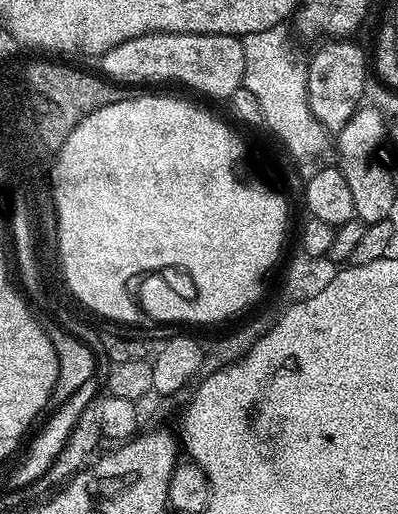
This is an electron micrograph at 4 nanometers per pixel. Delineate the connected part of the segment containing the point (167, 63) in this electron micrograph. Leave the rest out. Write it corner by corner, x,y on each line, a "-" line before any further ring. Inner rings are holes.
151,33
115,45
110,51
100,56
100,74
118,84
125,83
182,83
193,91
202,91
213,99
228,100
235,89
243,86
245,81
245,62
243,45
236,35
204,35
203,33

